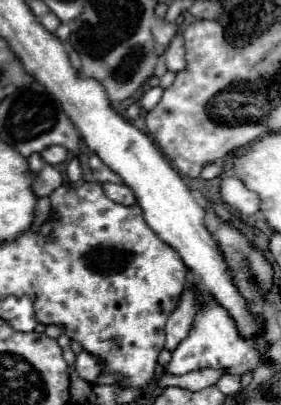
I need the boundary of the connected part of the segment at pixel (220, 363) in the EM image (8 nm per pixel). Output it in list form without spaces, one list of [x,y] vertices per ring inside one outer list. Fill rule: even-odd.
[[[203,296],[201,302],[203,302],[203,308],[197,312],[195,324],[193,324],[189,336],[173,350],[173,358],[171,358],[171,364],[167,370],[175,376],[191,372],[191,366],[223,370],[225,374],[235,374],[235,376],[253,372],[257,368],[257,364],[261,362],[259,352],[253,348],[253,344],[249,340],[243,340],[237,334],[235,322],[227,314],[225,308],[221,308],[211,296]]]

